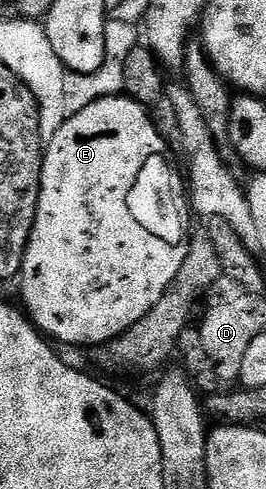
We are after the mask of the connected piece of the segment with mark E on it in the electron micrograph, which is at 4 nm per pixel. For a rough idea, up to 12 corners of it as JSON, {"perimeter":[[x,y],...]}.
{"perimeter":[[129,95],[45,146],[21,304],[97,347],[184,263],[180,173]]}

